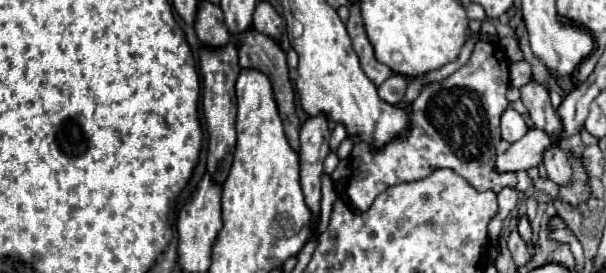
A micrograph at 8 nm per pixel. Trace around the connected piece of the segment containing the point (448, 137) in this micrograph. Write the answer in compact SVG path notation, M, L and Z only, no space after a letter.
M480 40L470 60L450 78L426 86L414 100L410 120L412 130L392 140L380 150L356 142L350 154L352 176L346 194L354 208L366 212L374 198L386 188L410 180L422 180L438 168L450 168L478 192L500 192L504 186L516 186L516 174L498 174L494 170L496 146L500 144L500 116L508 108L506 88L508 60L500 48Z

